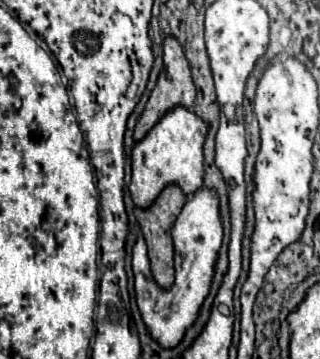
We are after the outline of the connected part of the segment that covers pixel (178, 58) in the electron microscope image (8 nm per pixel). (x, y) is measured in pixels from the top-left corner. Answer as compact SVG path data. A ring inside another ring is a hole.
M168 34L168 36L164 38L164 68L162 68L162 72L160 72L160 76L158 76L158 82L156 82L156 86L154 86L150 98L148 98L148 104L146 104L144 112L142 112L142 116L140 116L140 120L138 120L136 128L134 128L134 140L136 140L136 142L142 140L142 138L148 134L148 130L150 130L170 108L174 108L174 106L186 106L186 108L190 108L192 102L194 102L194 96L196 96L196 86L194 86L194 82L192 82L190 66L188 66L188 60L186 60L186 56L184 56L184 50L182 50L178 38Z

